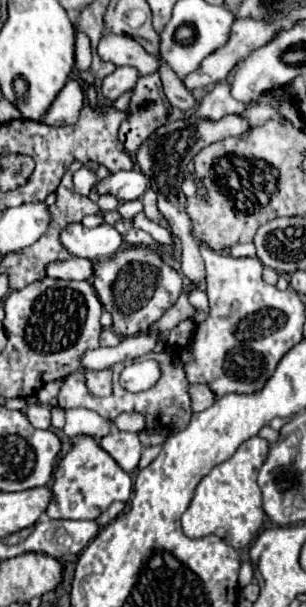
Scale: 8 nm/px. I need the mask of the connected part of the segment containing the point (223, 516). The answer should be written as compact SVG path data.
M254 436L242 442L232 458L214 466L196 486L194 498L188 510L180 518L184 534L188 538L202 538L208 534L216 534L236 550L246 548L260 530L266 516L262 510L262 492L256 482L258 468L262 466L266 456L268 456L268 442Z

